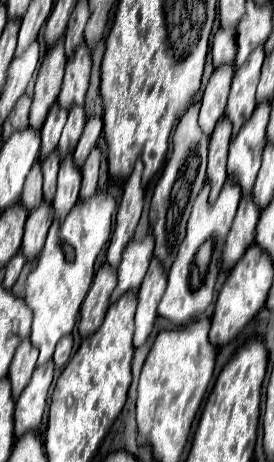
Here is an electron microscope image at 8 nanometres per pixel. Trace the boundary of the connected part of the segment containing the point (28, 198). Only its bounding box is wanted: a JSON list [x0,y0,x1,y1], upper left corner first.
[21,160,43,210]

